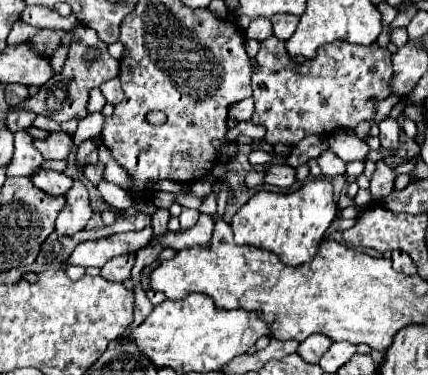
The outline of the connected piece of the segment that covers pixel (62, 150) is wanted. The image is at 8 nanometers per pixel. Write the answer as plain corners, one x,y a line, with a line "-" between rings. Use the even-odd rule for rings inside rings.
52,131
46,139
34,139
34,145
38,145
44,159
66,159
70,155
72,137
64,131

